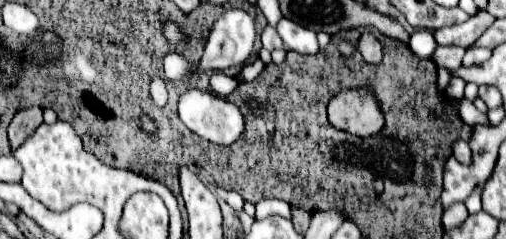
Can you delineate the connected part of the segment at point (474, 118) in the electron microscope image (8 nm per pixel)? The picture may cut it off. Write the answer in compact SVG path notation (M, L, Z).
M461 99L459 117L461 117L467 125L489 125L487 115L483 115L481 111L477 111L475 105L473 105L471 101L467 101L467 99Z

